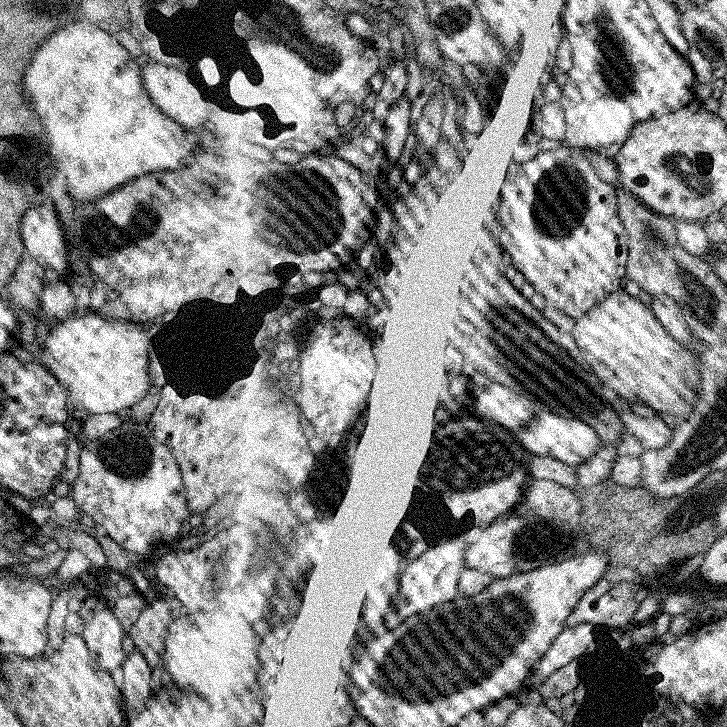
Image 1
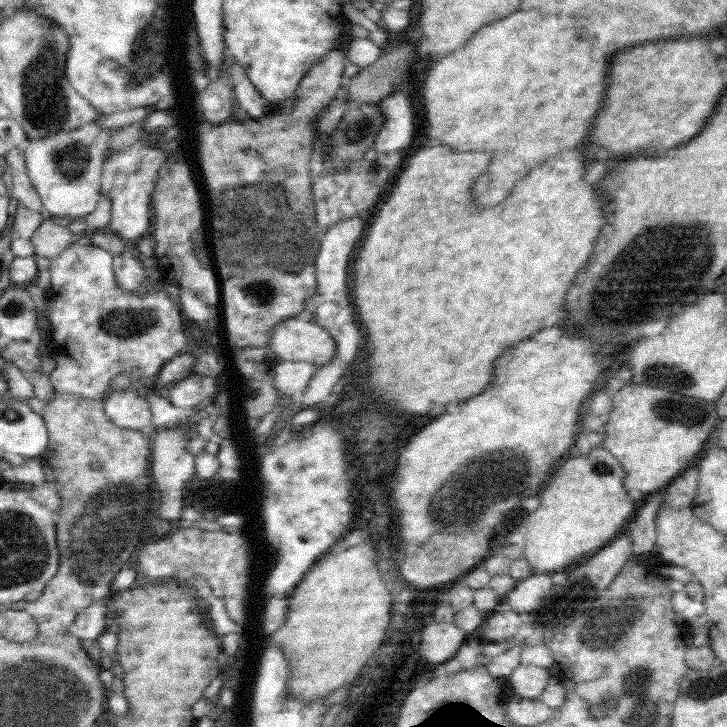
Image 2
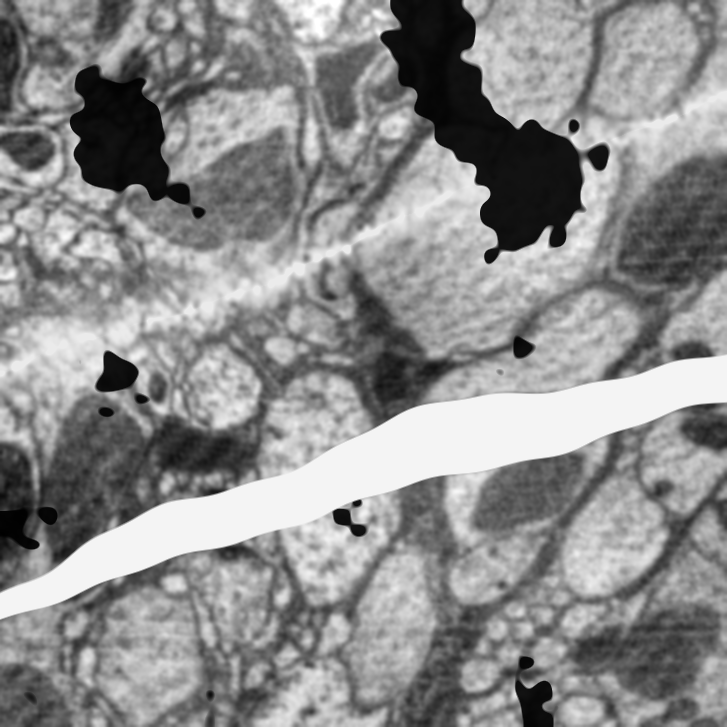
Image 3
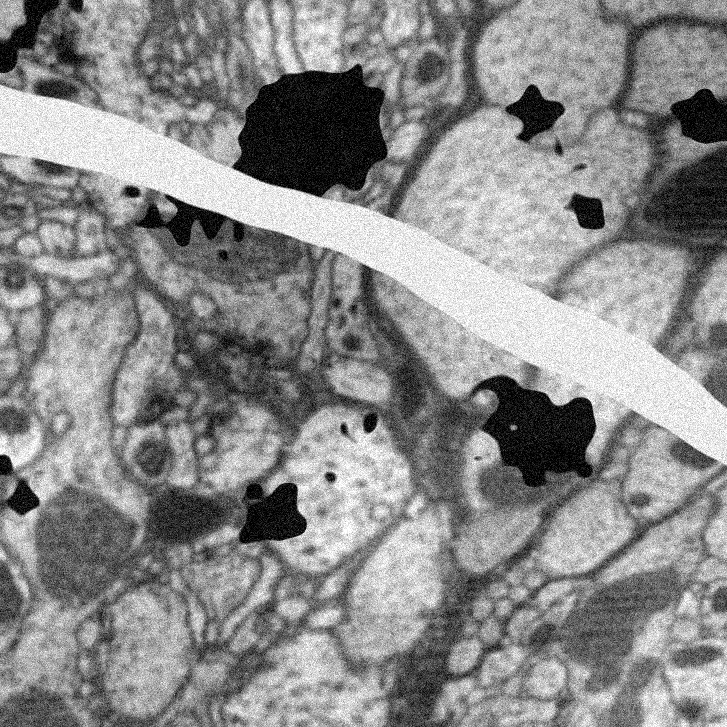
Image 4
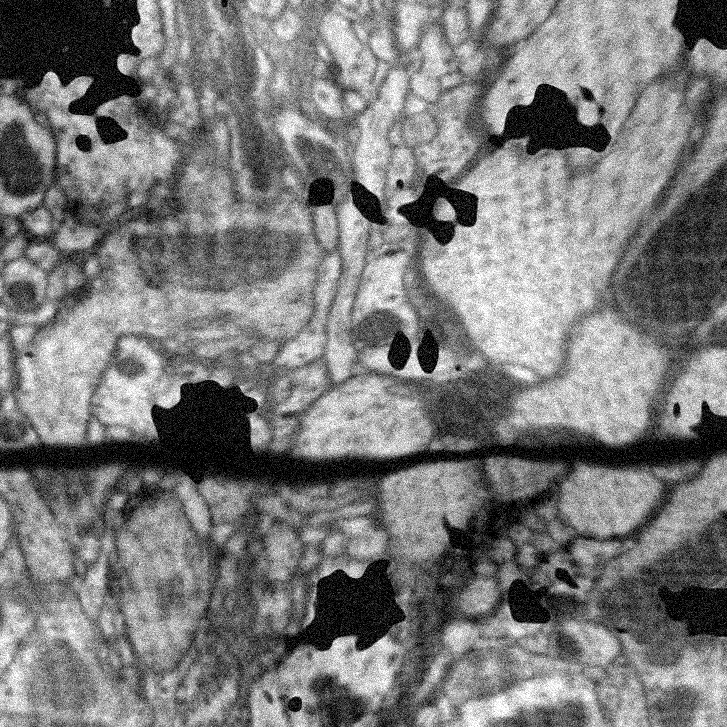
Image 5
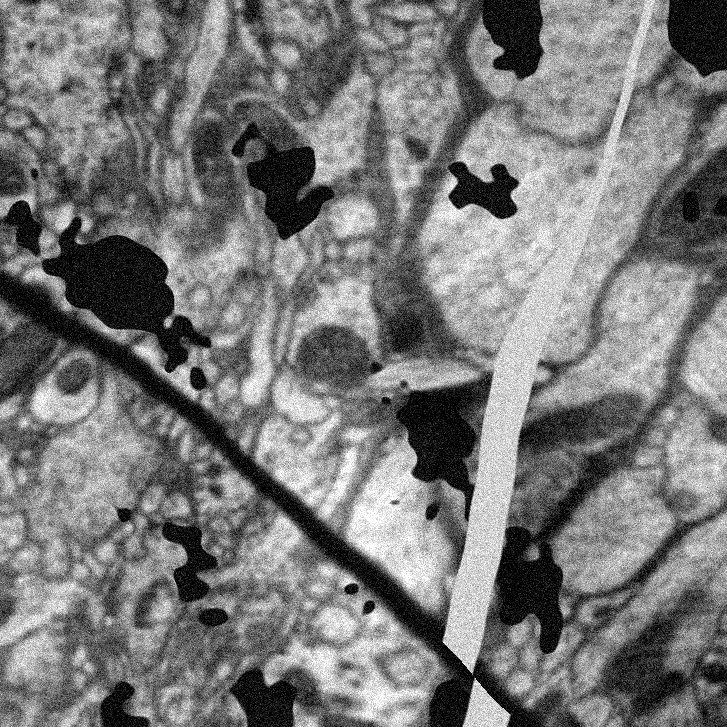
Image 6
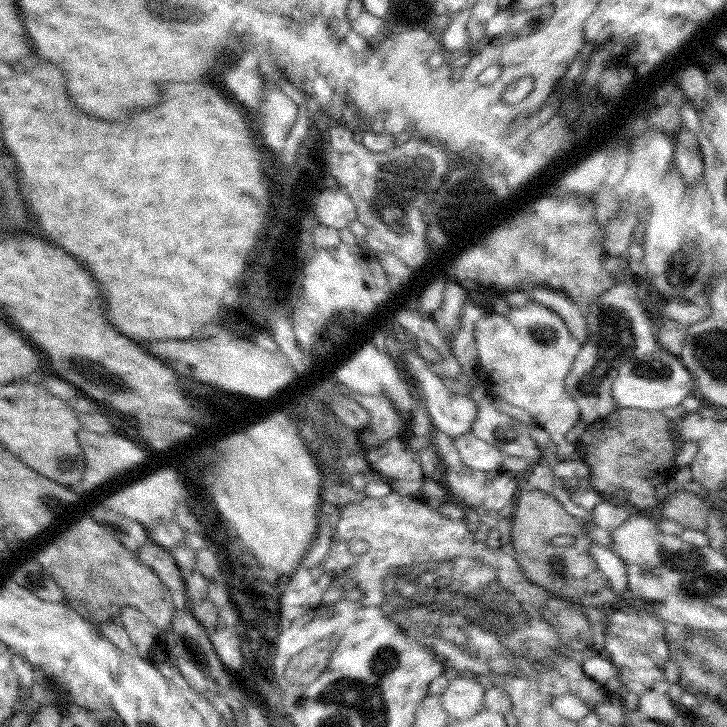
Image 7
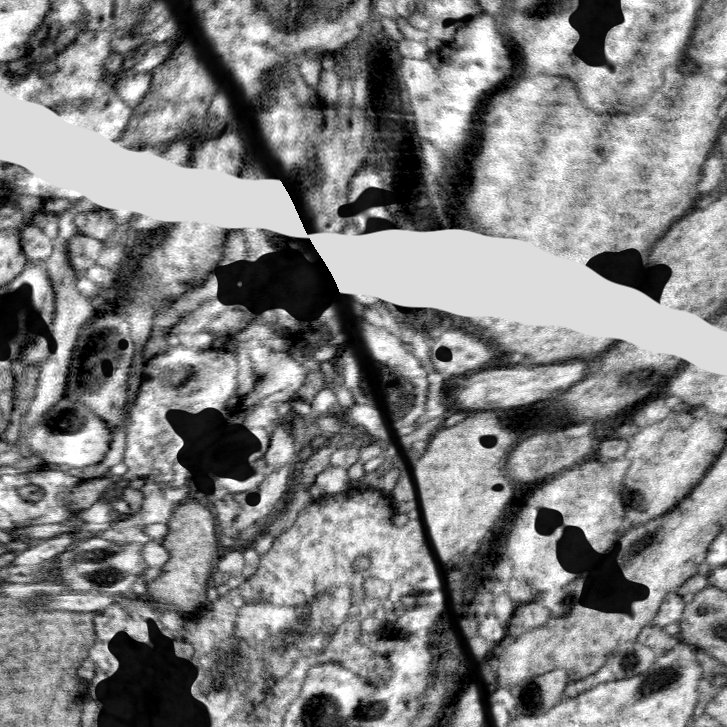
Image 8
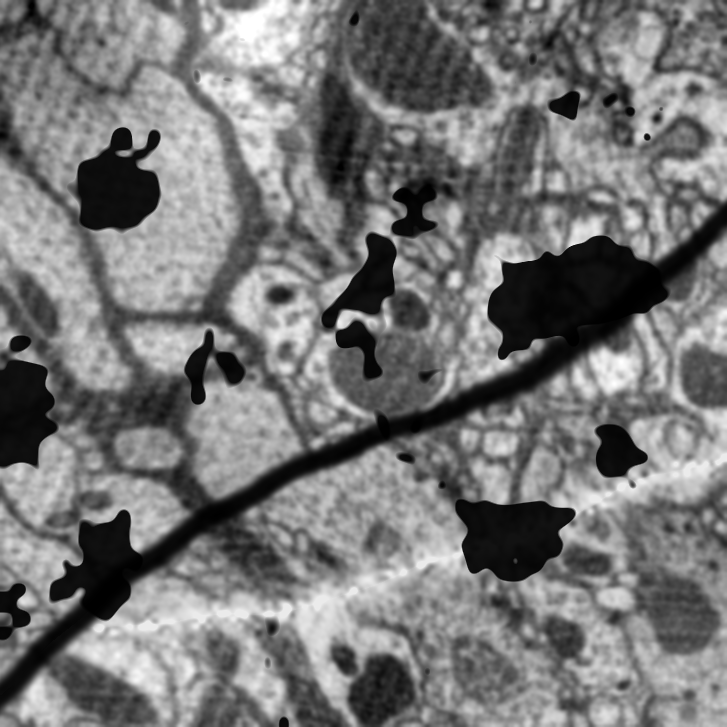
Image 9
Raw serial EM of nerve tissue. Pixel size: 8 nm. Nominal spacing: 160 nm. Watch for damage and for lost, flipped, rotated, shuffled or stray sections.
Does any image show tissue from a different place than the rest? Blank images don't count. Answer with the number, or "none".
1

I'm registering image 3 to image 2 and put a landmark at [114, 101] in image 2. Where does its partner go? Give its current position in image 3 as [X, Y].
[65, 110]

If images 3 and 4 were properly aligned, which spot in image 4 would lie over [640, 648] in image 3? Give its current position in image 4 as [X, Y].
[587, 618]

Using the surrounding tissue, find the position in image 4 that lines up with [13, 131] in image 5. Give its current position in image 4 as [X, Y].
[52, 86]

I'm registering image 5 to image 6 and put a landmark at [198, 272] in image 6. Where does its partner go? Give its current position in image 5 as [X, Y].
[227, 286]

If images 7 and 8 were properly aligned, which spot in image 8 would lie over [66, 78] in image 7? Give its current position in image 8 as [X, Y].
[637, 93]

